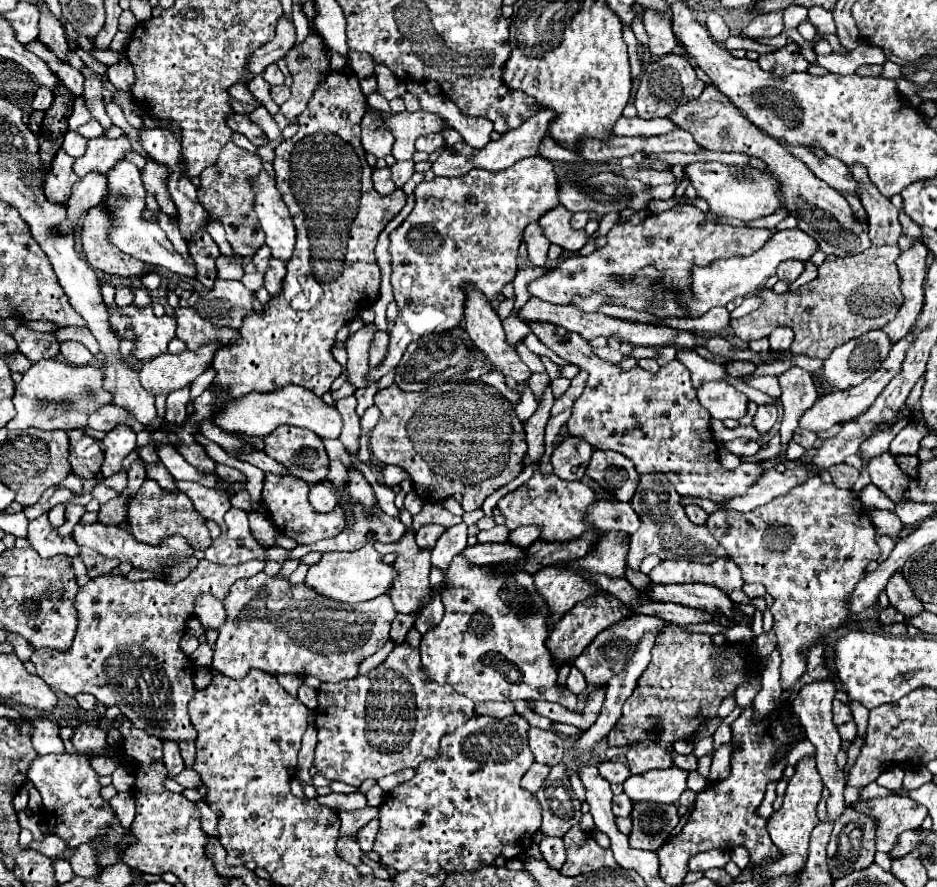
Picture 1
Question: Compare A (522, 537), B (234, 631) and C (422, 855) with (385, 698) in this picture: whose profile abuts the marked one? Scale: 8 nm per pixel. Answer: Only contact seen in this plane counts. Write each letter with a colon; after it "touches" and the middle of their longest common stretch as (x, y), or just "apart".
A: apart
B: touches (341, 680)
C: touches (441, 739)

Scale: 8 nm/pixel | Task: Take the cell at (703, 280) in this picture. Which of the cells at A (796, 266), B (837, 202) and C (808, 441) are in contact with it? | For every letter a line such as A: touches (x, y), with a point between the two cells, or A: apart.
A: touches (787, 260)
B: touches (809, 235)
C: apart

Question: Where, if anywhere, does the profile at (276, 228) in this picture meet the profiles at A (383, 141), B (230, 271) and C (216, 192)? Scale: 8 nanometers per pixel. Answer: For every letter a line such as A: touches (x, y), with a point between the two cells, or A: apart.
A: apart
B: apart
C: touches (254, 209)

